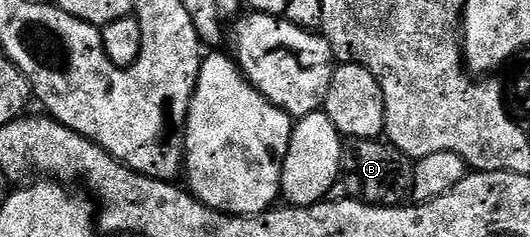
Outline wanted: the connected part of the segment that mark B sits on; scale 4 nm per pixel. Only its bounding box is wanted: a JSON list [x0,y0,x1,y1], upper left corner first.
[342,139,414,207]

